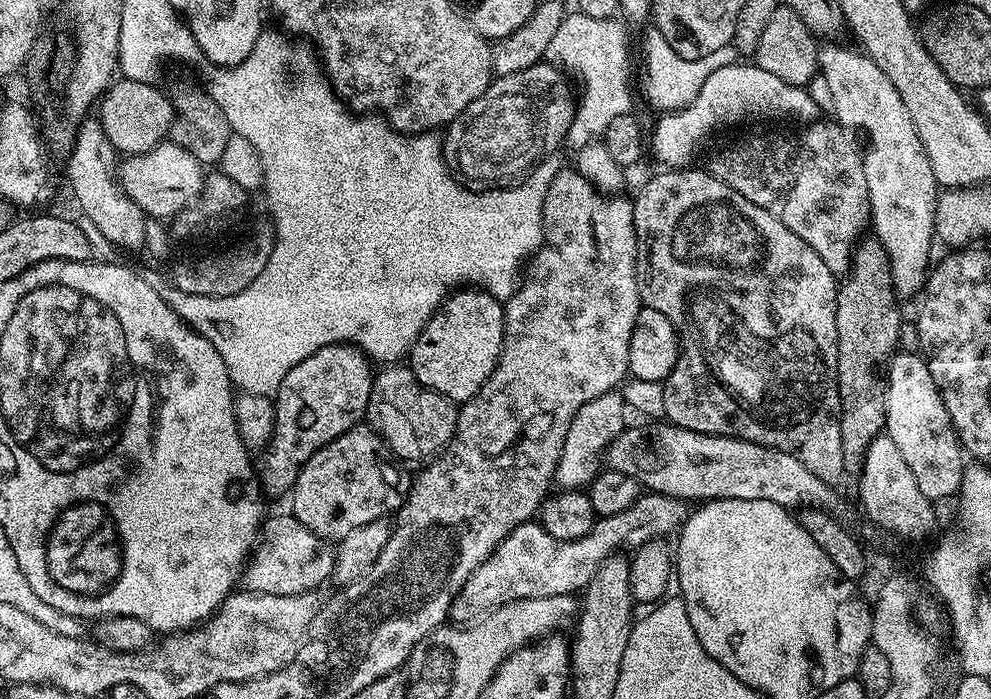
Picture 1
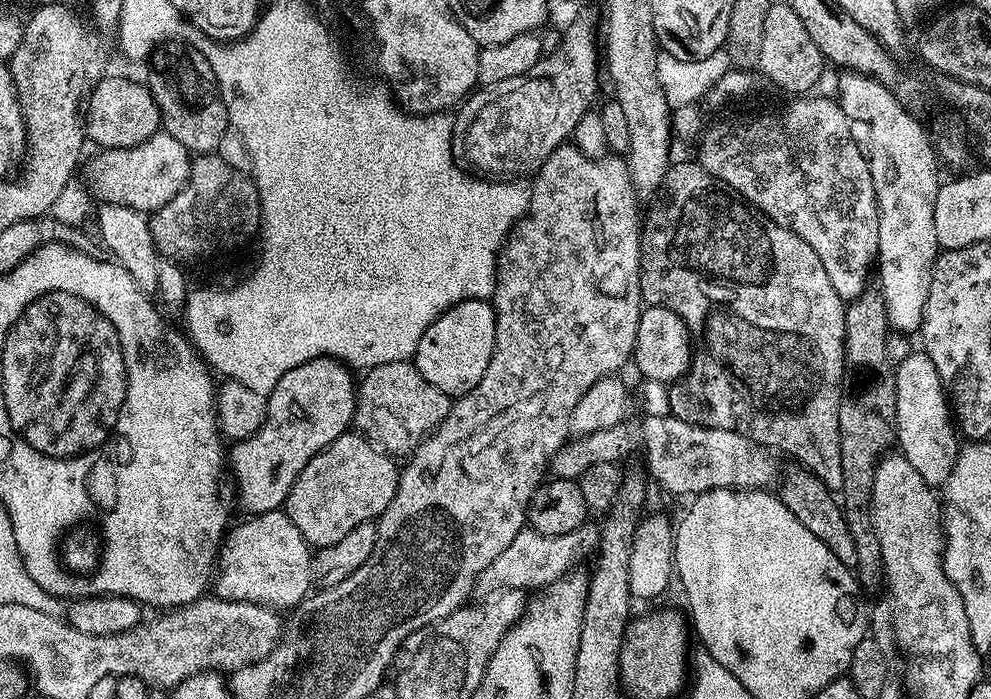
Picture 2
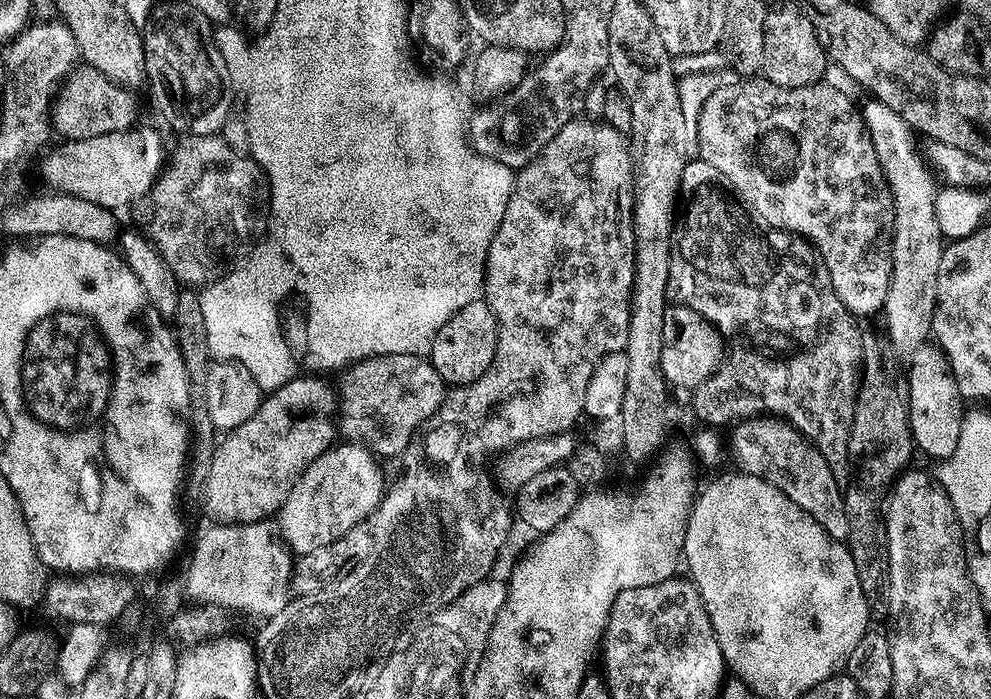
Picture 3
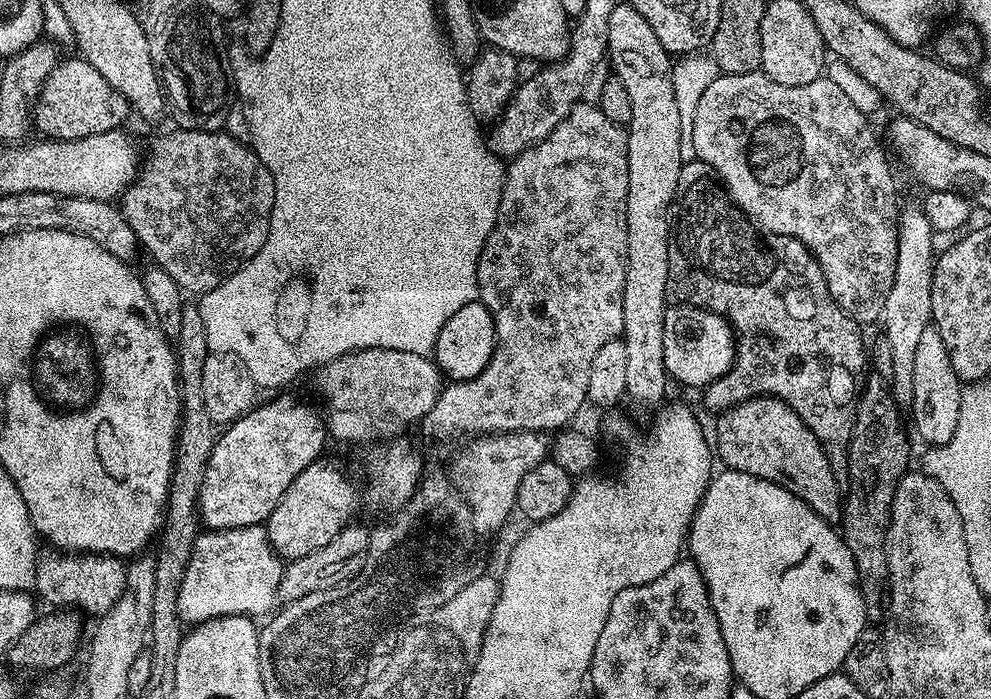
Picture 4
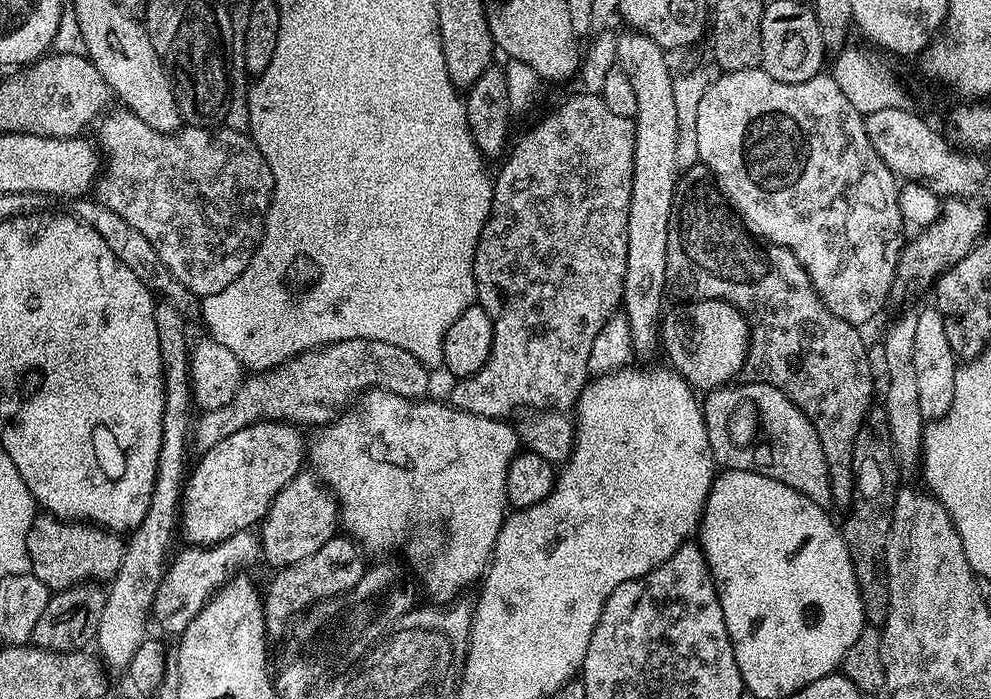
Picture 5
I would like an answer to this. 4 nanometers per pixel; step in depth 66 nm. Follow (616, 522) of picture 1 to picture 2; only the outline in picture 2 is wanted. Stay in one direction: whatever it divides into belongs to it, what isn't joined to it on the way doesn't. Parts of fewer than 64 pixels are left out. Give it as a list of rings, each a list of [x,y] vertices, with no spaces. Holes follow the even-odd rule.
[[[528,526],[518,534],[518,538],[514,538],[514,542],[510,542],[510,546],[506,546],[506,550],[502,550],[502,554],[498,554],[498,558],[494,558],[490,566],[486,566],[478,584],[481,589],[484,587],[488,594],[510,588],[543,590],[555,580],[569,575],[579,565],[576,563],[583,556],[590,555],[591,557],[597,548],[598,532],[595,527],[585,526],[570,534],[547,536],[538,534],[531,526]]]

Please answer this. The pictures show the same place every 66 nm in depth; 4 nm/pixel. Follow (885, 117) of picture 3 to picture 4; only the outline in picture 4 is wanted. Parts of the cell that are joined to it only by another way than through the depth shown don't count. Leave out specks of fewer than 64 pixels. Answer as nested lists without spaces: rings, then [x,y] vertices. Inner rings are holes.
[[[920,210],[901,215],[898,230],[898,258],[894,283],[890,286],[890,294],[886,294],[886,306],[882,317],[884,336],[888,339],[888,368],[892,371],[890,387],[892,397],[901,406],[911,405],[914,398],[914,350],[918,350],[918,341],[922,338],[922,330],[930,326],[932,307],[930,306],[930,290],[932,289],[932,237],[934,231],[930,222]]]

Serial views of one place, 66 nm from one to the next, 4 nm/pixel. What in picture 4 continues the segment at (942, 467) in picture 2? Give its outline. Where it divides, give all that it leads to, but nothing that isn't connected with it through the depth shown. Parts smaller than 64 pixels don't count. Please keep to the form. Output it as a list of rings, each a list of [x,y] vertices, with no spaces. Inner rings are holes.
[[[929,326],[922,330],[922,338],[918,341],[918,350],[914,350],[914,398],[910,405],[912,420],[916,423],[916,432],[925,440],[925,445],[938,446],[952,436],[958,426],[961,391],[962,381],[954,370],[954,366],[950,366],[950,354],[946,350],[946,342],[942,342],[942,334],[938,334],[935,326]]]

